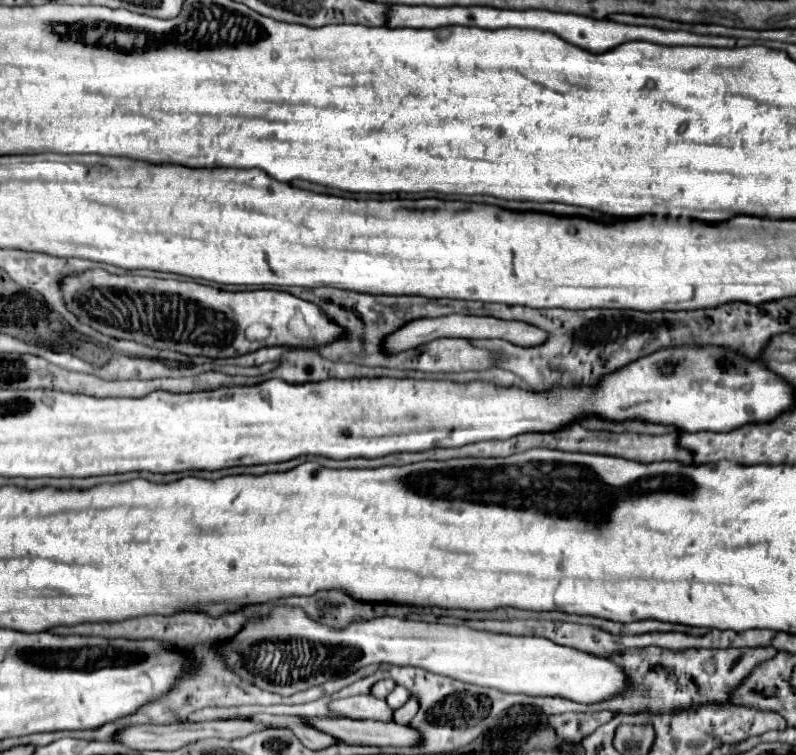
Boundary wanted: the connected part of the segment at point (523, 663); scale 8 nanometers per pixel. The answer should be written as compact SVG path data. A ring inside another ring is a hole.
M276 606L268 618L250 620L230 640L218 646L226 664L240 678L290 696L350 674L366 664L410 664L460 682L490 686L510 694L562 696L580 704L596 704L630 690L630 680L616 662L538 636L508 636L480 632L468 626L426 624L400 618L356 620L344 630L332 630L310 620L300 608Z

